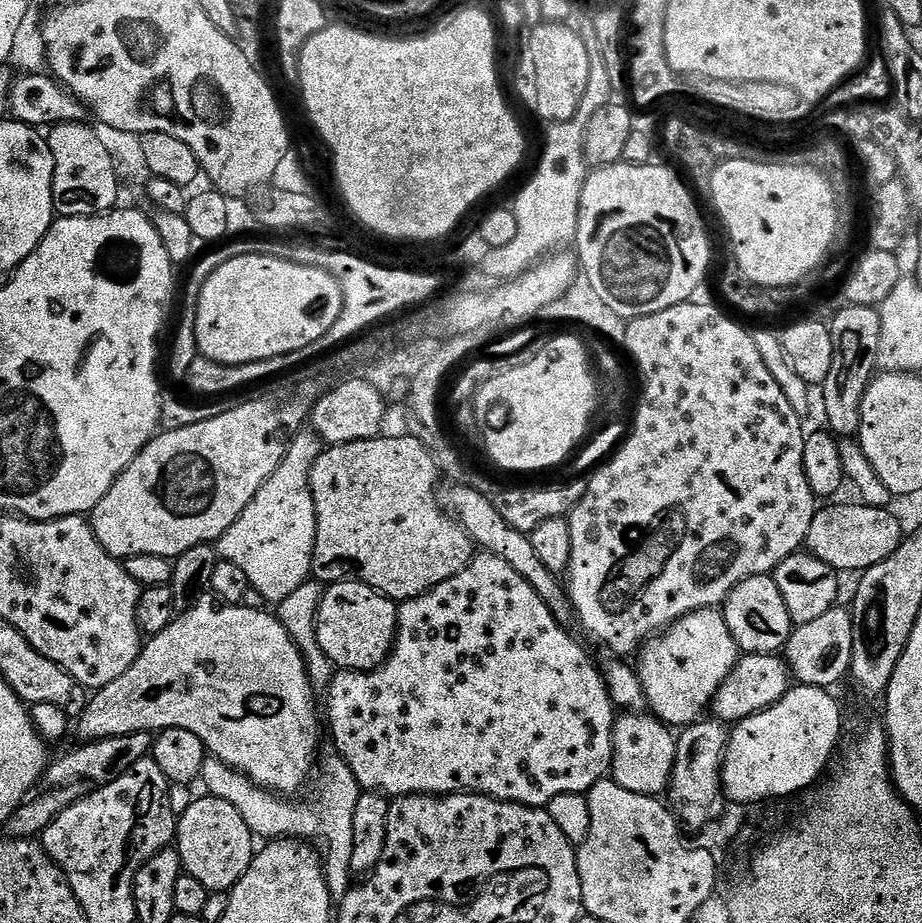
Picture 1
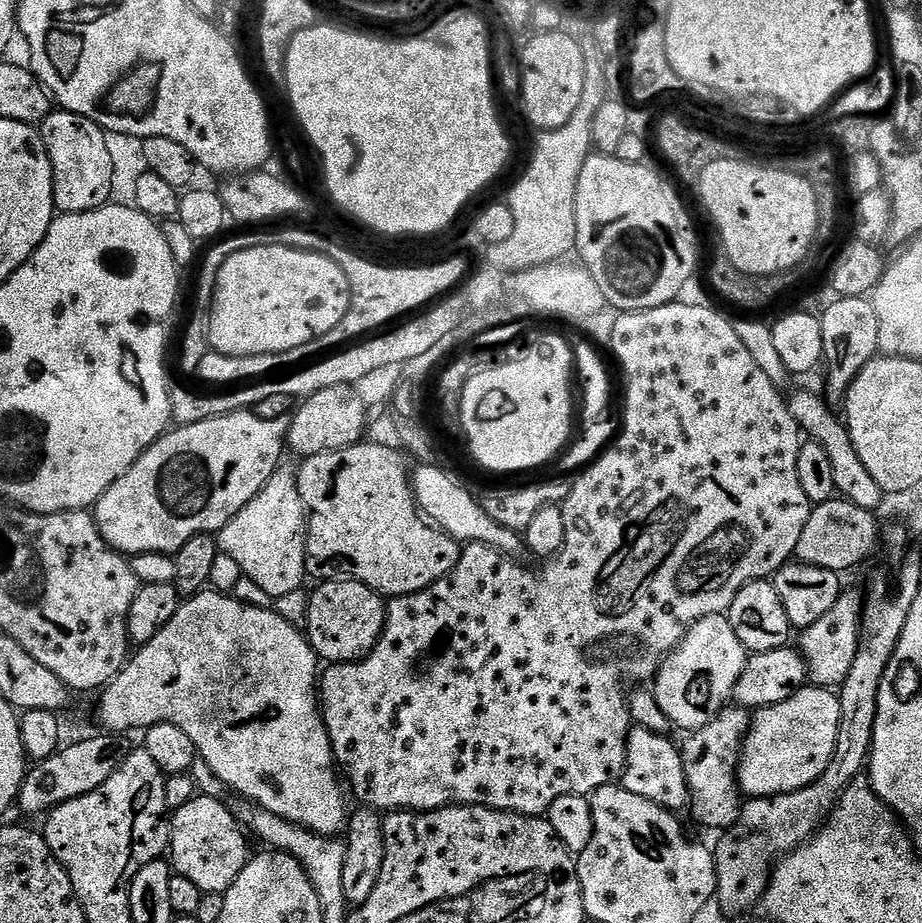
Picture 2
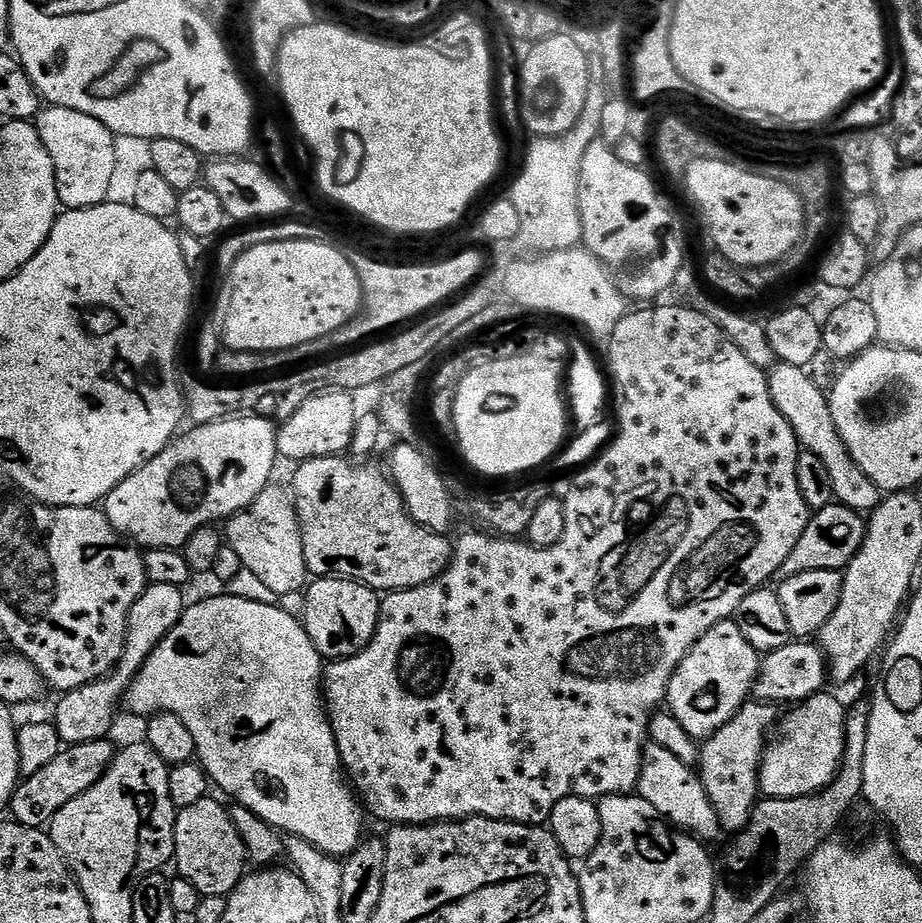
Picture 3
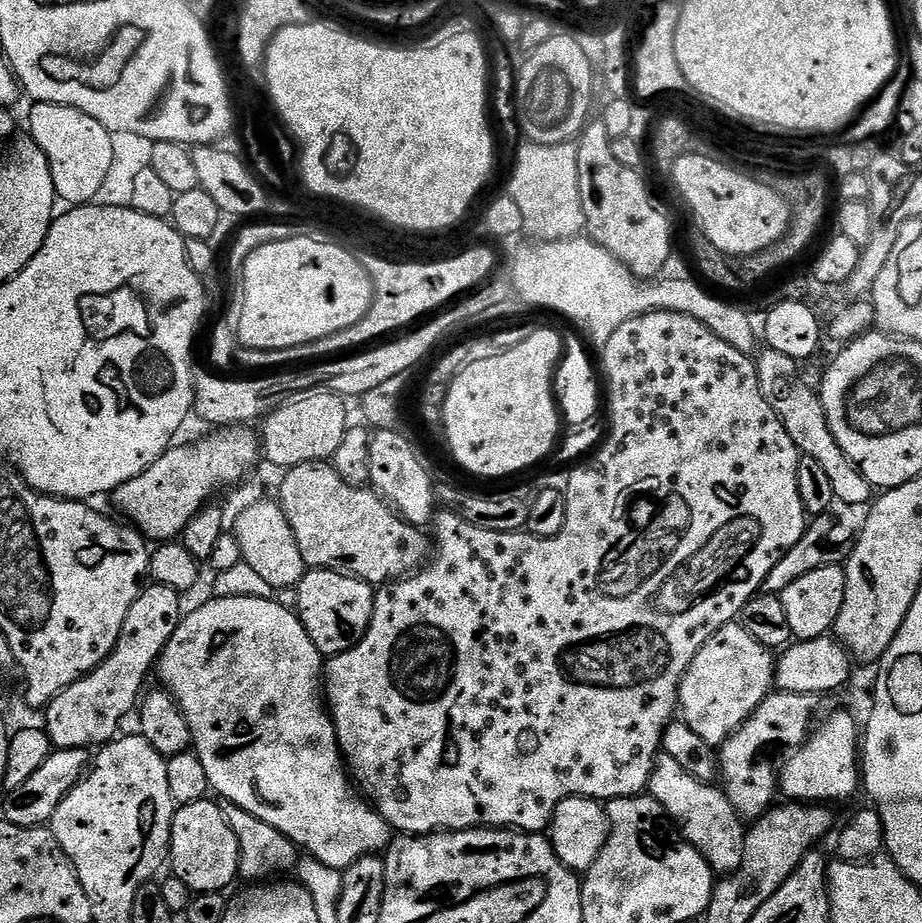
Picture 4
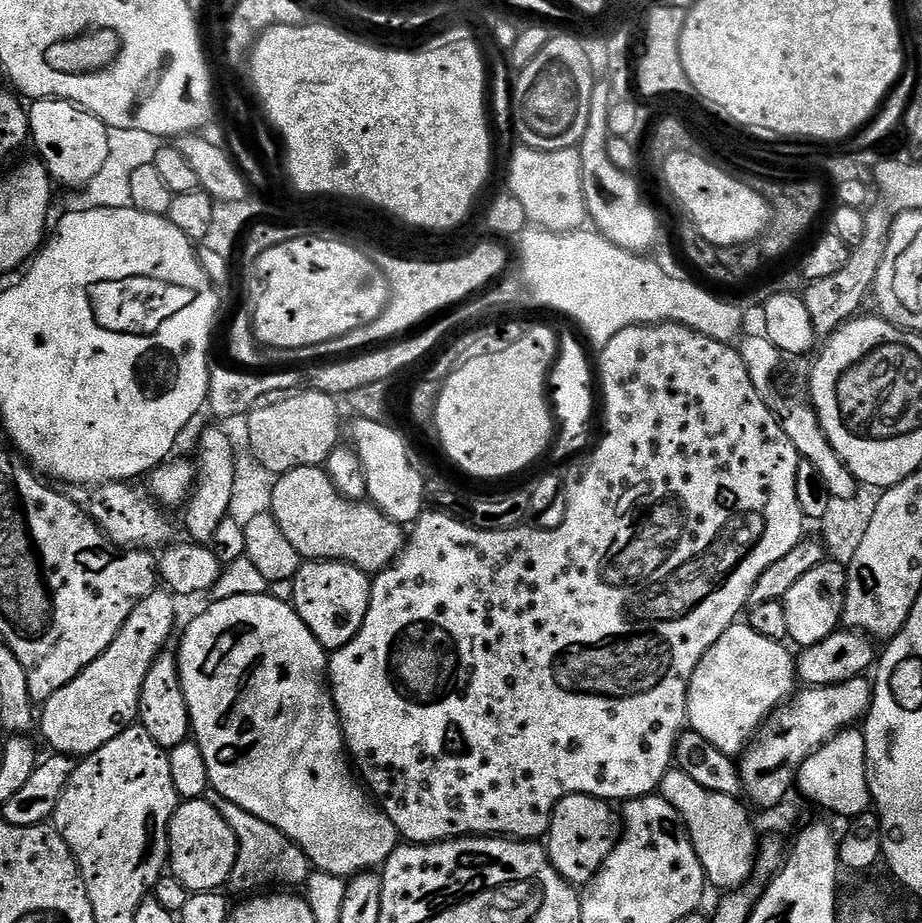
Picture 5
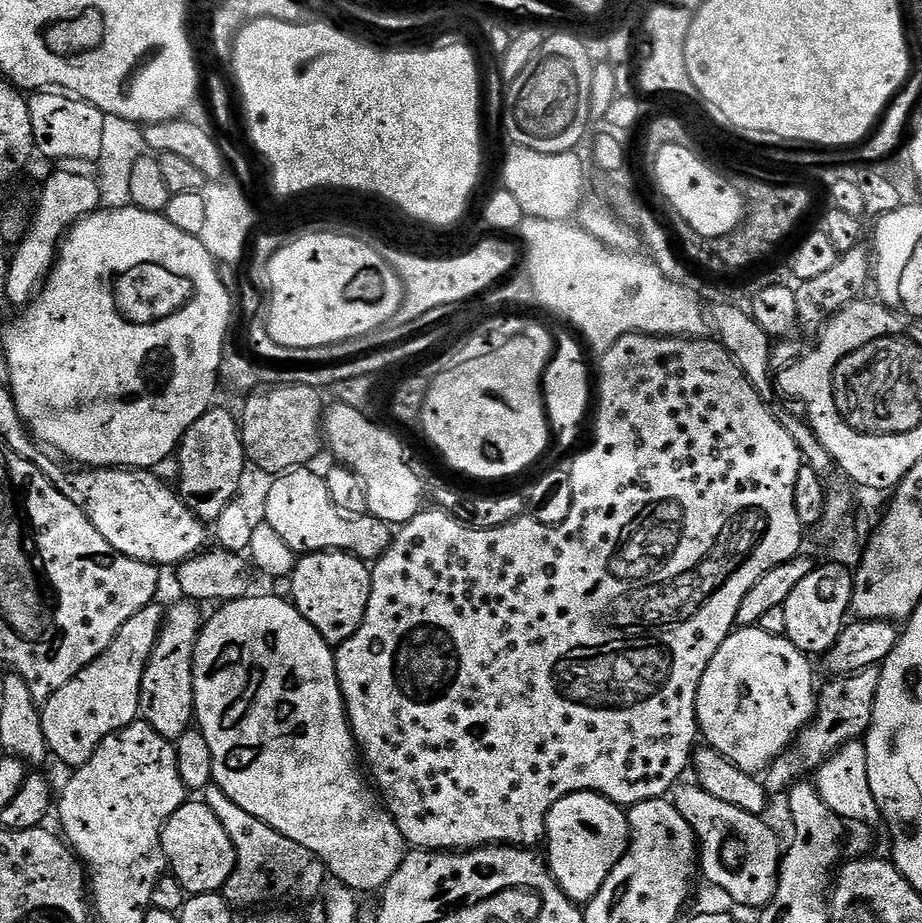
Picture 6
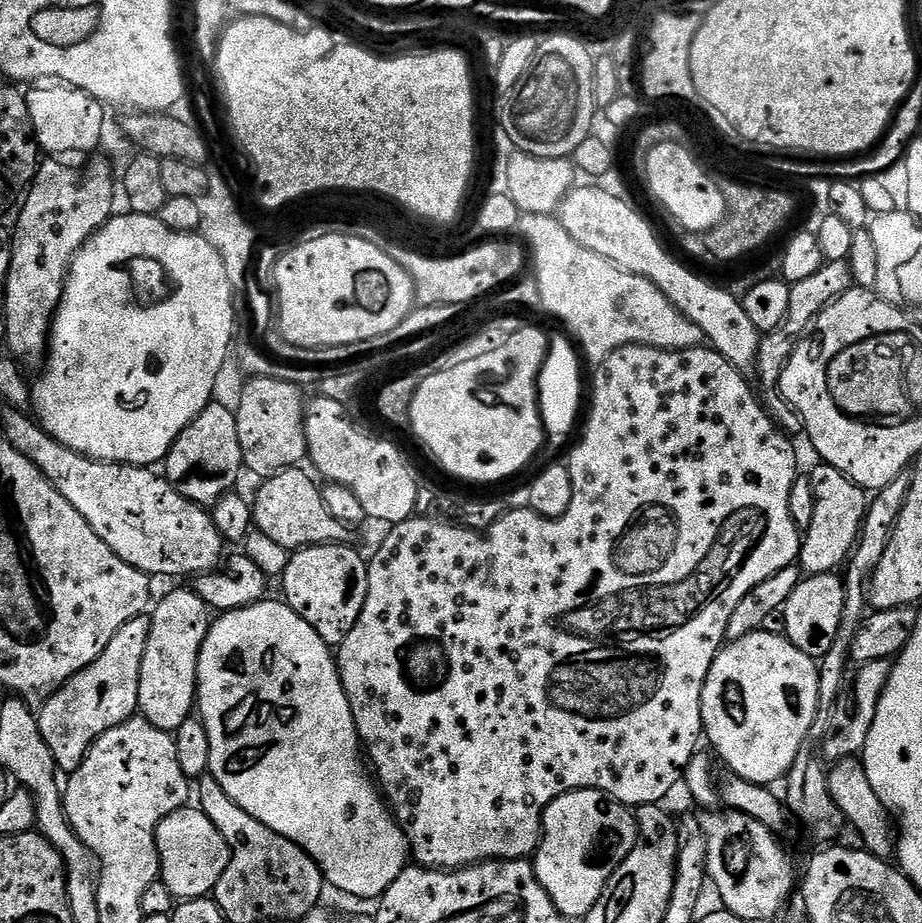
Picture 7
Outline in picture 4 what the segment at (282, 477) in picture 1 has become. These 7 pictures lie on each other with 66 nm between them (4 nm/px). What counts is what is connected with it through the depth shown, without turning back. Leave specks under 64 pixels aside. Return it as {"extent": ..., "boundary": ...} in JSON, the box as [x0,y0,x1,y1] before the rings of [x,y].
{"extent":[234,498,306,590],"boundary":[[[263,498],[257,502],[252,509],[246,510],[246,512],[238,518],[236,524],[234,525],[234,535],[236,541],[238,542],[238,546],[242,550],[242,561],[246,565],[246,568],[248,564],[249,570],[252,571],[262,583],[269,584],[269,589],[275,590],[278,588],[295,588],[296,585],[299,584],[300,579],[303,578],[306,571],[306,565],[304,559],[302,558],[302,550],[298,550],[298,542],[294,538],[294,530],[290,530],[290,522],[286,522],[286,514],[283,510],[281,510],[279,503],[277,503],[275,499],[269,500],[269,498]]]}

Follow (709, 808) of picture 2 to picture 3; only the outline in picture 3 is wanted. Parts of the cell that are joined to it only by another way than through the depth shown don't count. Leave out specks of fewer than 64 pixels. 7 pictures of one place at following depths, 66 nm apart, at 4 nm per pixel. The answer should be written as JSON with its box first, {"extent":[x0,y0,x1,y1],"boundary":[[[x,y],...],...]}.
{"extent":[698,698,778,834],"boundary":[[[755,698],[749,699],[747,704],[743,704],[742,707],[738,710],[738,714],[733,718],[730,722],[726,722],[726,726],[722,726],[713,736],[707,737],[703,741],[702,747],[699,749],[699,761],[698,761],[698,775],[700,777],[700,781],[704,784],[704,789],[706,790],[706,794],[710,798],[710,802],[714,806],[714,810],[718,814],[718,818],[720,819],[721,829],[725,833],[735,834],[737,832],[741,832],[747,825],[748,820],[752,816],[753,810],[756,809],[758,803],[758,797],[761,795],[760,791],[760,759],[764,757],[764,750],[766,745],[769,743],[770,735],[768,736],[768,731],[775,729],[778,724],[778,716],[776,720],[776,712],[777,709],[773,707],[773,705]]]}

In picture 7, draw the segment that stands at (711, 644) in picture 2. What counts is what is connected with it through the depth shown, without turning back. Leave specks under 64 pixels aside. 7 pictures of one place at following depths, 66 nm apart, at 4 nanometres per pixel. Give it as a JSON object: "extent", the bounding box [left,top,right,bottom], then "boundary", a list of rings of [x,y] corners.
{"extent":[702,631,821,786],"boundary":[[[758,631],[750,634],[741,640],[733,640],[725,643],[724,647],[716,653],[714,662],[710,666],[710,674],[704,683],[702,690],[702,722],[704,723],[703,735],[712,743],[711,751],[729,768],[731,775],[746,782],[772,786],[775,780],[783,781],[788,775],[788,771],[794,766],[794,758],[798,758],[798,750],[809,739],[812,723],[816,720],[816,713],[821,711],[820,703],[820,669],[817,661],[813,657],[802,654],[798,646],[794,646],[784,636],[775,636],[766,631]]]}

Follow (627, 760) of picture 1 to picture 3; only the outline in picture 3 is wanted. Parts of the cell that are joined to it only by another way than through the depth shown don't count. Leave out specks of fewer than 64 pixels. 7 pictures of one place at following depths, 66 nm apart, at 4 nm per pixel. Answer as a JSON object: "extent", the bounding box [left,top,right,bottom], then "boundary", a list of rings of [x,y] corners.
{"extent":[638,742,722,842],"boundary":[[[649,742],[644,746],[638,794],[646,802],[650,802],[650,806],[654,806],[654,810],[658,810],[658,814],[671,821],[679,831],[691,834],[701,842],[709,842],[708,840],[716,840],[722,836],[718,814],[693,766],[683,764],[660,745]]]}

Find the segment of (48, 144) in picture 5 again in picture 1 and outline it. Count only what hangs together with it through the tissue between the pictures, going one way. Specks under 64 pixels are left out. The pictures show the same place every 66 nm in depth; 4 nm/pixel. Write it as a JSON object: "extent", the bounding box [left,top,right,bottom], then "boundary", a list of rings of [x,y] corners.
{"extent":[47,123,122,216],"boundary":[[[91,123],[53,124],[47,133],[50,152],[54,158],[53,206],[55,215],[100,216],[117,207],[116,199],[122,183],[116,177],[118,165],[108,150],[98,142],[95,127]]]}

